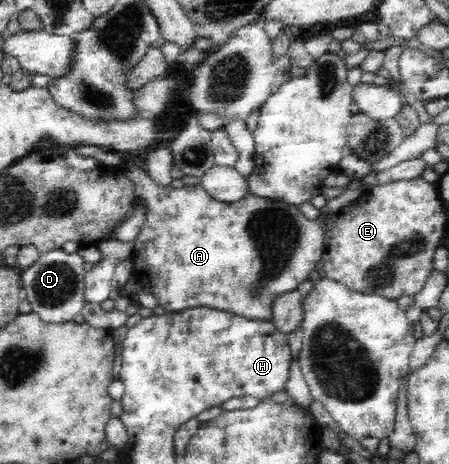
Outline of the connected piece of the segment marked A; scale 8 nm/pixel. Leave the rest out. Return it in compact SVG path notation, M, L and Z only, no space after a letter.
M132 161L124 164L126 175L134 181L134 191L136 197L144 200L146 206L145 222L139 231L135 241L134 254L131 256L132 277L141 282L142 288L150 292L157 298L161 307L165 308L166 312L181 312L186 308L195 308L197 305L206 306L223 312L230 312L237 316L247 317L249 320L269 320L271 321L272 306L274 300L285 294L297 289L297 286L303 280L309 279L309 274L316 268L318 262L322 260L325 248L325 231L326 224L318 219L309 220L303 215L301 208L295 205L289 205L283 201L275 199L264 199L248 193L247 196L236 200L235 202L224 203L209 195L203 186L183 185L181 188L173 188L171 185L161 186L157 184L147 173L140 167L137 167Z

